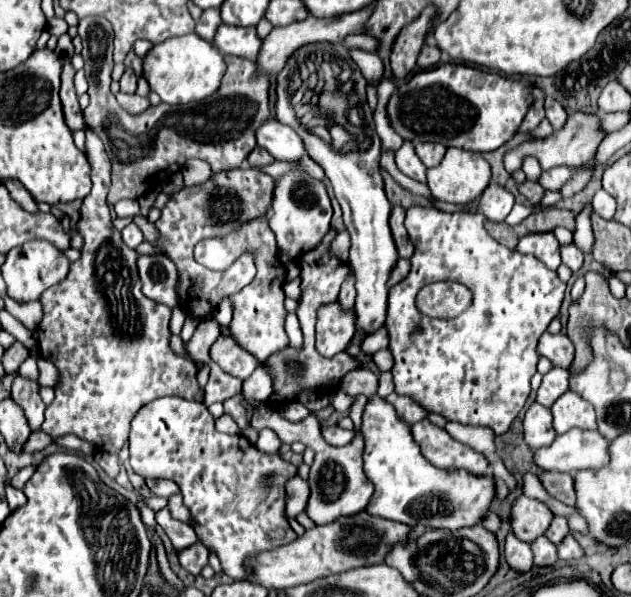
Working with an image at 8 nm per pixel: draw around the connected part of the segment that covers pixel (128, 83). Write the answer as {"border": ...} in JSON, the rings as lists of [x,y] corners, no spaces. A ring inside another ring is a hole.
{"border":[[[126,69],[124,75],[122,75],[122,79],[120,79],[120,91],[134,93],[136,91],[136,81],[138,81],[138,77],[134,75],[134,71],[132,69]]]}

